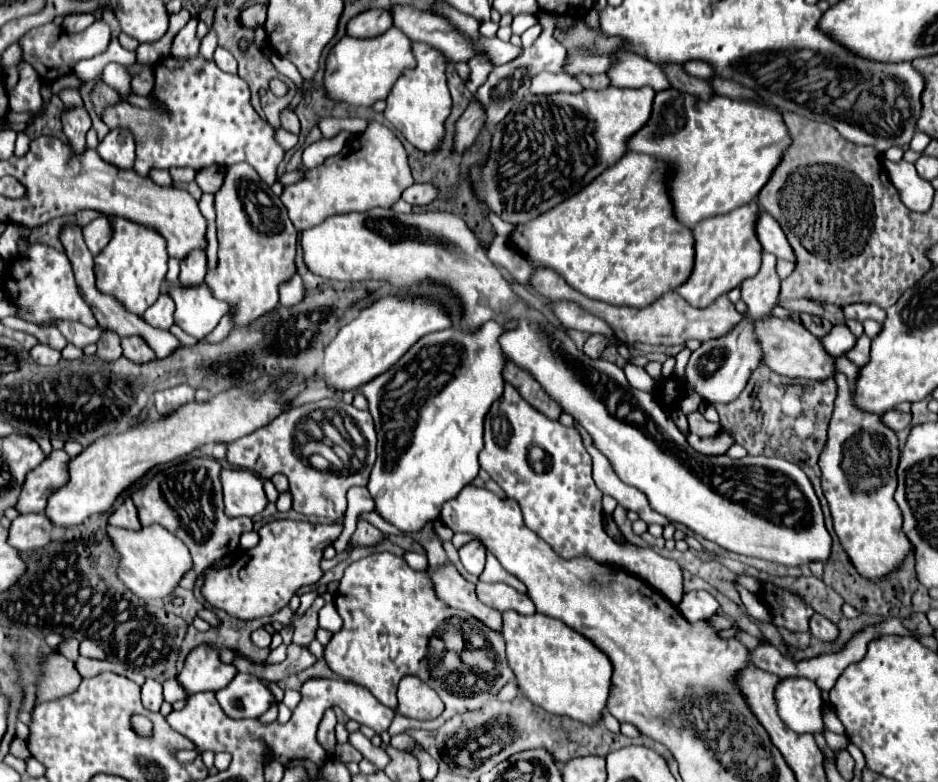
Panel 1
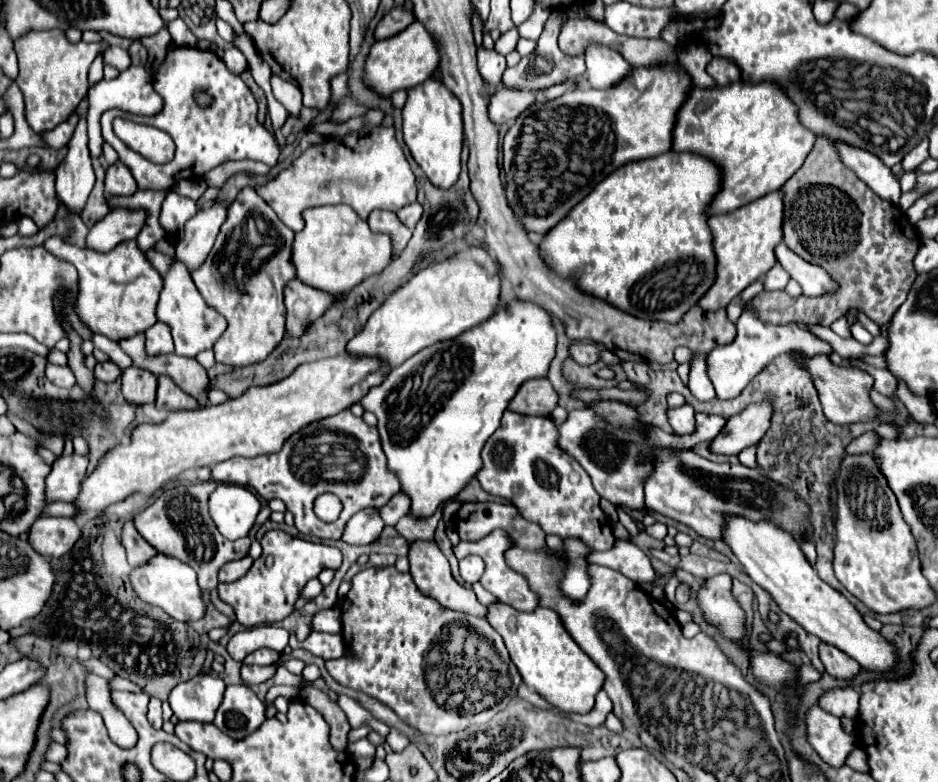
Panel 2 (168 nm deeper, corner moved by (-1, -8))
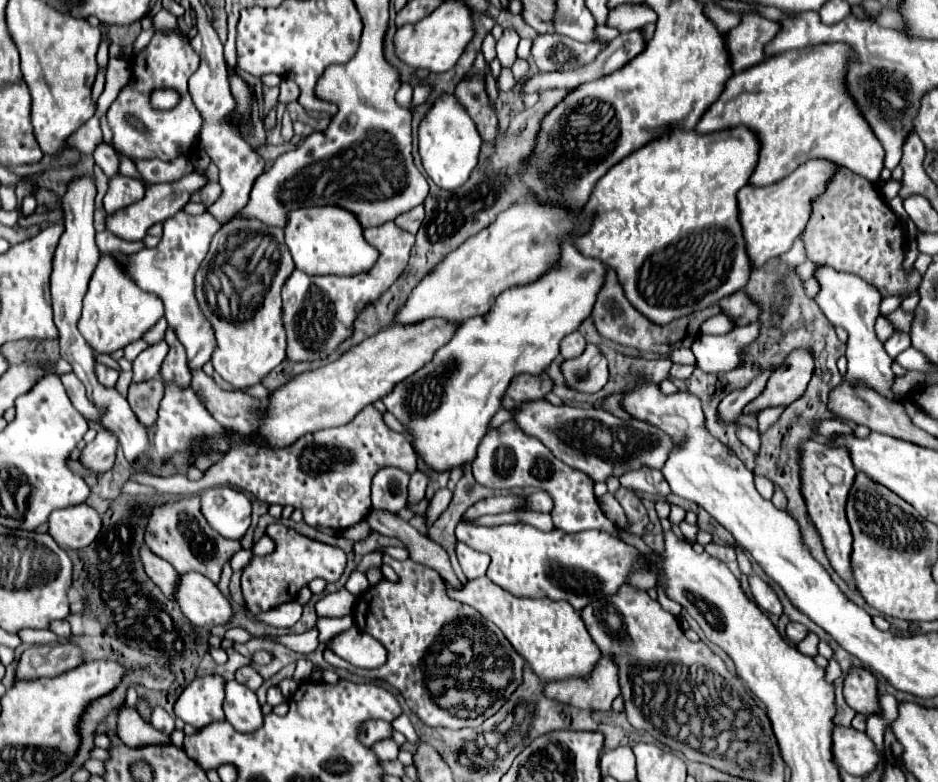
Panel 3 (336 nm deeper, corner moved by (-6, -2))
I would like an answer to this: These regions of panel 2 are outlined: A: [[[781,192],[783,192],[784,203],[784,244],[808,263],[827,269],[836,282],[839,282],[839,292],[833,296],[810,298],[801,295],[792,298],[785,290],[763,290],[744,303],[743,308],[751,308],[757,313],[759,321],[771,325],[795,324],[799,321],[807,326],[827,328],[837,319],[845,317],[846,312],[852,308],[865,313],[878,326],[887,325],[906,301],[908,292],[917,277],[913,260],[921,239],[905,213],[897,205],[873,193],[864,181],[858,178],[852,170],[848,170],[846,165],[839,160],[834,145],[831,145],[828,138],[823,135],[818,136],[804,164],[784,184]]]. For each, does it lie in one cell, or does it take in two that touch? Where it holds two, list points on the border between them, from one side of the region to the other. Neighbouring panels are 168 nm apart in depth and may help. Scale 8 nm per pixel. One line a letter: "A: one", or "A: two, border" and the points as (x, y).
A: one

